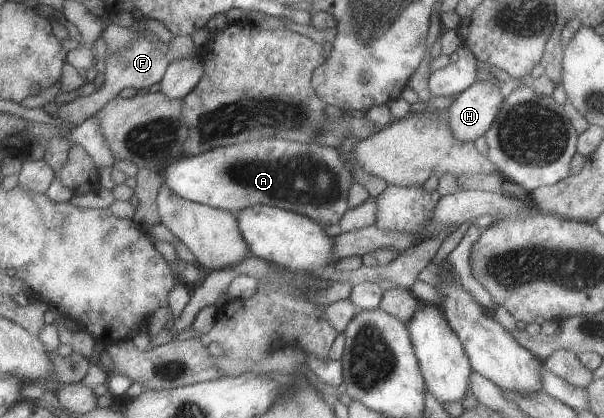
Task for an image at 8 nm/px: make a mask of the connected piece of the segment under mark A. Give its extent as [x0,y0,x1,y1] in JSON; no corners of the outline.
[160,138,354,227]

